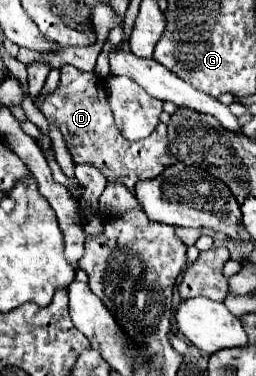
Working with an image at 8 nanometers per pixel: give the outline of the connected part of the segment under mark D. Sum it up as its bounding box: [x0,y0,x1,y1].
[34,65,176,191]

